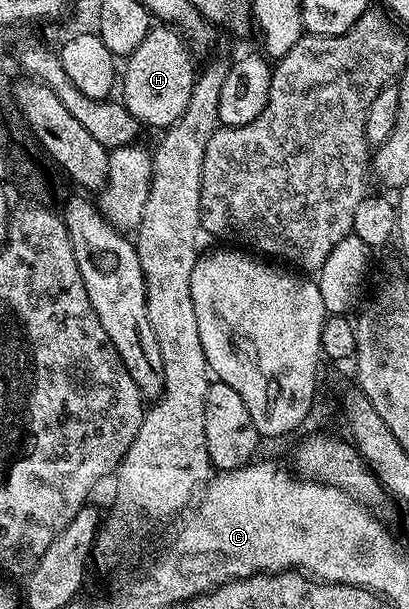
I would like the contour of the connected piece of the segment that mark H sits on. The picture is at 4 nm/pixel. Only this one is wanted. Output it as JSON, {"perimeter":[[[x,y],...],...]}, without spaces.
{"perimeter":[[[156,23],[146,35],[146,39],[142,39],[142,43],[138,43],[136,50],[126,59],[125,65],[128,66],[125,69],[123,66],[122,69],[122,100],[130,115],[134,115],[134,119],[141,126],[149,125],[152,129],[163,131],[180,118],[182,111],[186,111],[186,103],[190,103],[190,91],[196,82],[198,69],[197,66],[192,66],[188,45],[183,40],[188,42],[171,24]]]}

